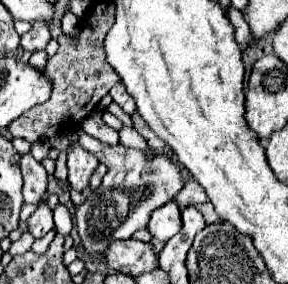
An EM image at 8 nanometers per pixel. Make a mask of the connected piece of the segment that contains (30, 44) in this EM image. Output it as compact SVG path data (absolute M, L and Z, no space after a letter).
M41 21L32 24L27 34L20 37L20 46L29 52L34 52L45 48L45 44L51 39L48 26Z

